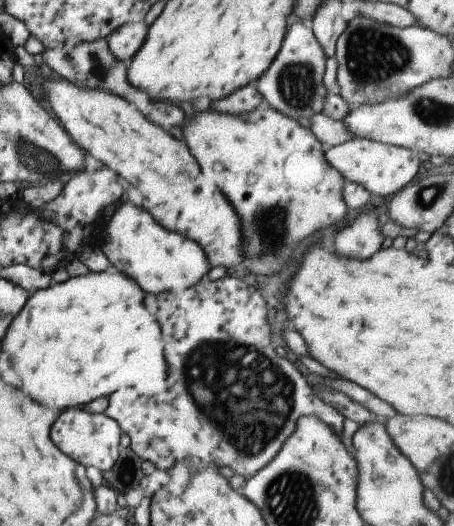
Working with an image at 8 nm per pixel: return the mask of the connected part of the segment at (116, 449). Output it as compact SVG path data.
M84 407L66 409L60 413L60 417L52 425L52 441L54 445L64 451L74 461L80 461L85 468L96 467L106 473L112 469L120 453L120 435L122 430L118 422L105 413L90 413Z

